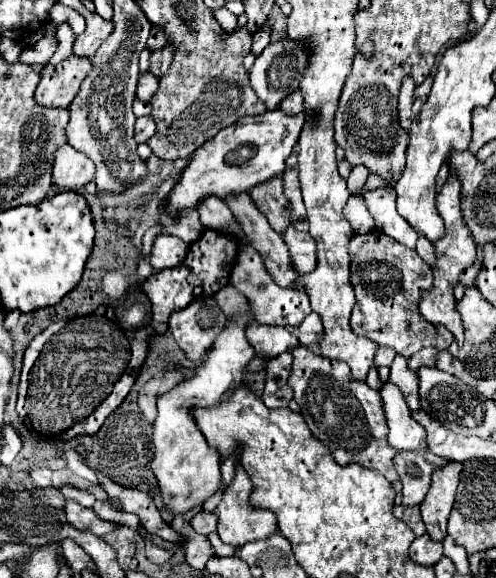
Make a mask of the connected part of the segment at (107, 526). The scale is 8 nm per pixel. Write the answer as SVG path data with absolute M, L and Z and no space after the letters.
M67 499L67 505L65 505L65 513L67 513L67 523L79 531L91 531L93 535L97 537L103 537L105 533L109 531L115 531L119 525L115 523L109 523L109 521L101 521L93 509L85 509L81 507L77 501L73 499Z

